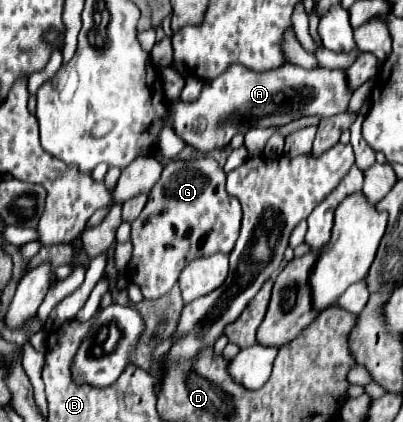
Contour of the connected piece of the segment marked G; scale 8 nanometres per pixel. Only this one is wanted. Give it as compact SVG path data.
M213 158L171 160L153 186L147 206L131 224L133 256L127 266L129 280L141 286L147 300L167 294L181 270L195 258L217 252L229 254L241 228L241 204L225 192L225 172Z

